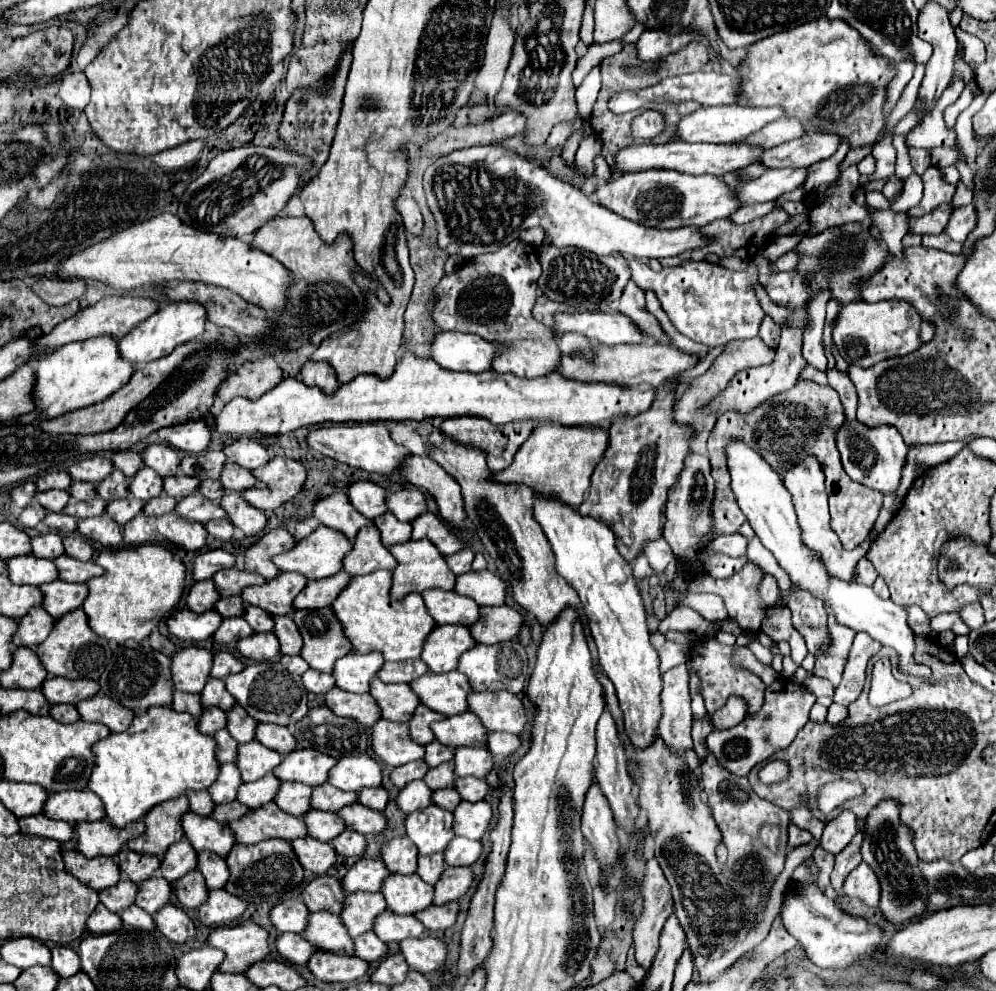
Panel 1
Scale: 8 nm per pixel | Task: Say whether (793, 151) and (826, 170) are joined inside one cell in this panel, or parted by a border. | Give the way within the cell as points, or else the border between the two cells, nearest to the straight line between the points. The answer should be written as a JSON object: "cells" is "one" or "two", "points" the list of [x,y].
{"cells":"two","points":[[812,168],[814,164],[827,160],[832,154],[835,154],[840,144],[843,143],[843,139]]}

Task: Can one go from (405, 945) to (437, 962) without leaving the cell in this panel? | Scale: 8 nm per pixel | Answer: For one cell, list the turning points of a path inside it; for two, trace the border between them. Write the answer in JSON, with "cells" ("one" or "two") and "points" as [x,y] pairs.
{"cells":"one","points":[[430,954]]}

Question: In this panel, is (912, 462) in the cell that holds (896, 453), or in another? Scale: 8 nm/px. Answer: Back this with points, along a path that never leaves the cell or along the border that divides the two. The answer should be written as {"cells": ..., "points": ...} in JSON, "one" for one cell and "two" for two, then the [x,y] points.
{"cells":"two","points":[[884,493],[890,493],[891,491],[897,490],[897,486],[901,481],[901,473],[903,467],[905,466],[905,461],[907,458],[909,447]]}

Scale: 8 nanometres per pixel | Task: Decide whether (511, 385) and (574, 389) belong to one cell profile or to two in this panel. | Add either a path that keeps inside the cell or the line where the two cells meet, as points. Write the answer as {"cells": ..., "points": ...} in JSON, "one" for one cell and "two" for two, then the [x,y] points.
{"cells":"one","points":[[542,394]]}

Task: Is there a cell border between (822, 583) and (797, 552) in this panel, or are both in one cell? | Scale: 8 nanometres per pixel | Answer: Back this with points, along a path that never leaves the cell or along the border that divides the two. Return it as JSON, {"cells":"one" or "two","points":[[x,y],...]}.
{"cells":"one","points":[[802,573]]}

